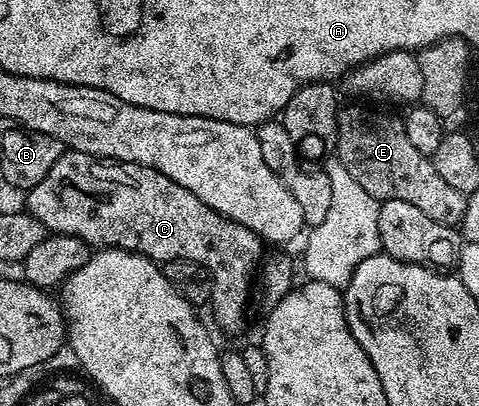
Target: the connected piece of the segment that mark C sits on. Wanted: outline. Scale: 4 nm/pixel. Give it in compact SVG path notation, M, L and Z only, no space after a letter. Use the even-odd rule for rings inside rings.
M66 149L56 161L56 165L52 165L52 169L44 173L44 181L25 192L24 199L25 210L32 217L36 217L36 221L43 223L47 232L71 235L84 240L94 249L119 247L122 251L135 251L136 254L146 255L159 264L171 263L174 259L199 263L210 272L214 280L212 308L214 307L214 319L218 322L219 329L234 335L245 325L250 274L253 271L255 274L263 258L264 240L252 229L225 219L223 215L216 213L216 209L204 205L204 201L200 201L196 193L188 193L184 185L176 185L176 181L164 177L164 173L135 163L103 161L96 155Z

